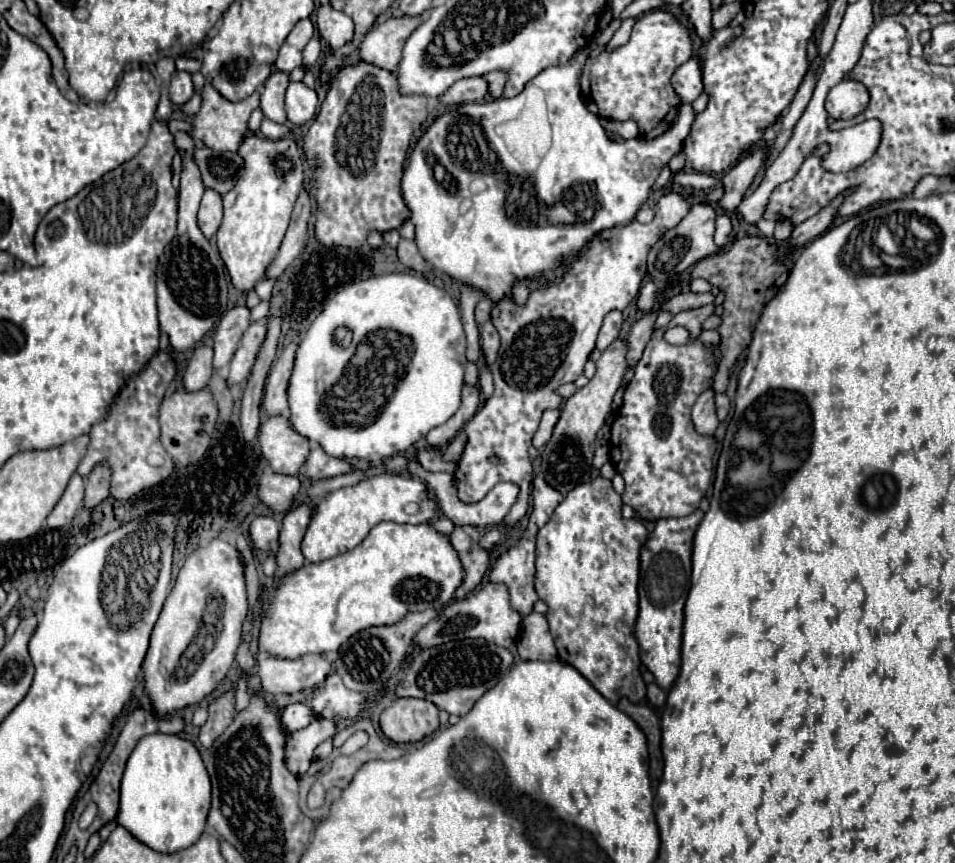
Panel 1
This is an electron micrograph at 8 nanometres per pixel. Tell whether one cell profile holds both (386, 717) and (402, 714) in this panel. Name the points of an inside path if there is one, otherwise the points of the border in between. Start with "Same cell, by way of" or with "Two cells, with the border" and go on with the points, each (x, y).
Same cell, by way of (394, 718)

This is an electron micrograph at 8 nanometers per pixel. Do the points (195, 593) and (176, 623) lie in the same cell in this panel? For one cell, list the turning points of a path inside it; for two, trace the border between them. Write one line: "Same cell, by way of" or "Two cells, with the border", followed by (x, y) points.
Same cell, by way of (191, 608)

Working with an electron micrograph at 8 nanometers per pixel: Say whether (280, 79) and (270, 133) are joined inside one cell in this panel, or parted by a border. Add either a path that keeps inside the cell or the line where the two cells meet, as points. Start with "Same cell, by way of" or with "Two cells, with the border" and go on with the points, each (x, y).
Two cells, with the border (264, 118), (271, 119), (271, 121), (275, 121), (275, 123), (288, 123)

